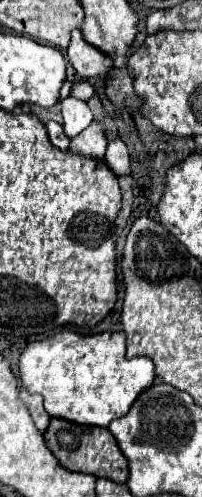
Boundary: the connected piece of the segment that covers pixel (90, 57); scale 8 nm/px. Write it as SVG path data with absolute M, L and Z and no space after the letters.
M72 31L70 35L70 45L68 45L68 59L72 63L72 67L76 69L76 73L84 79L88 77L98 77L98 75L106 75L112 67L112 59L100 51L96 51L96 47L88 45L82 37L80 31Z

